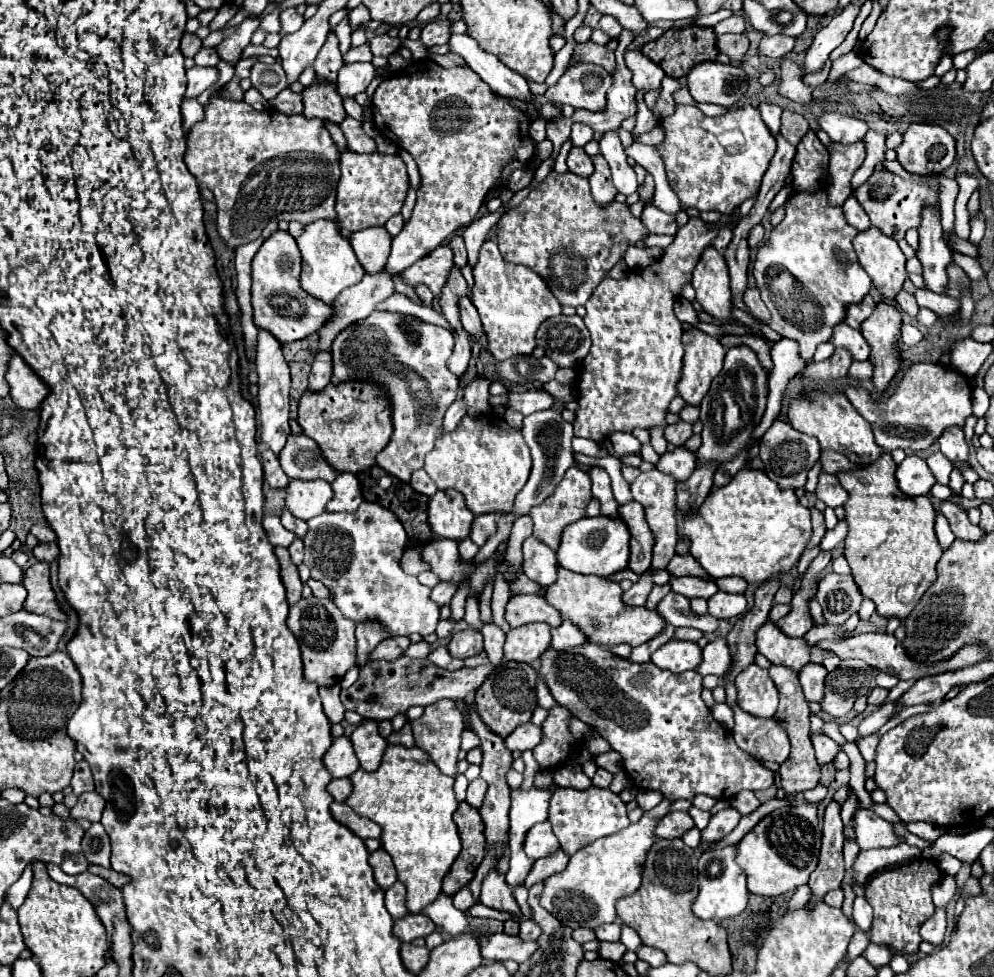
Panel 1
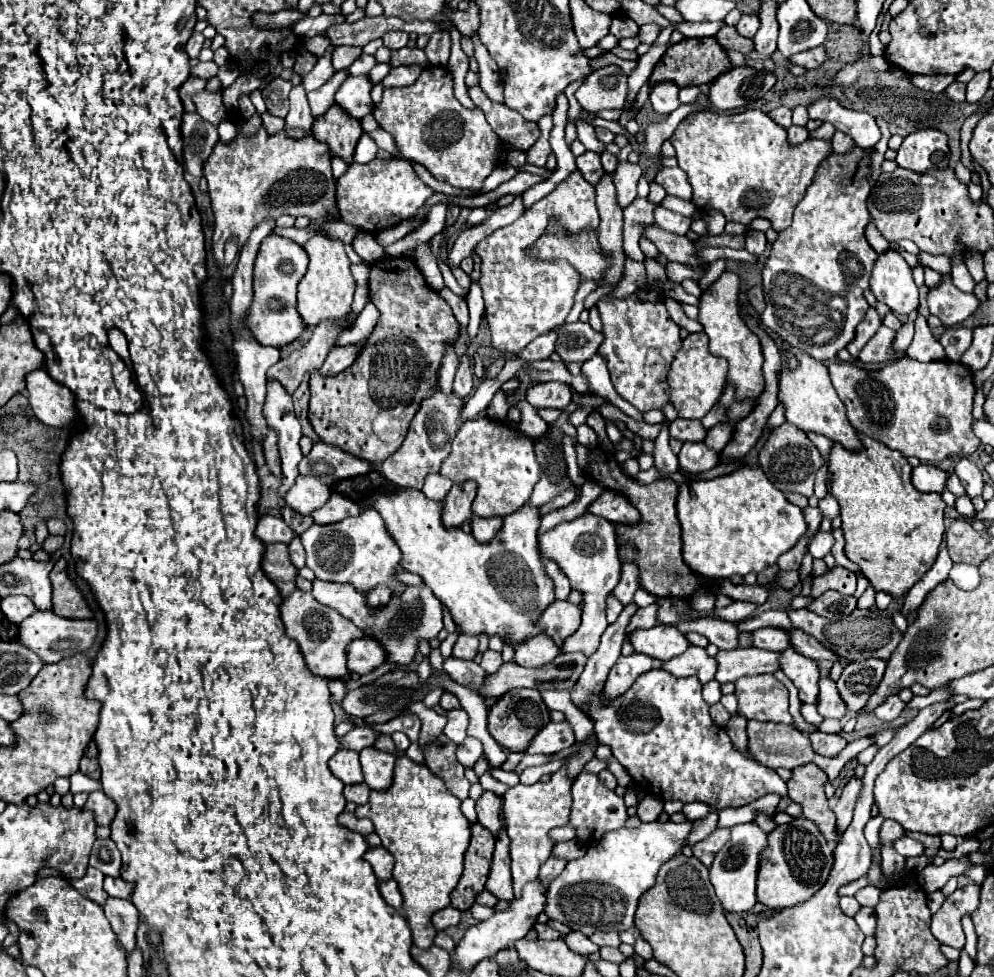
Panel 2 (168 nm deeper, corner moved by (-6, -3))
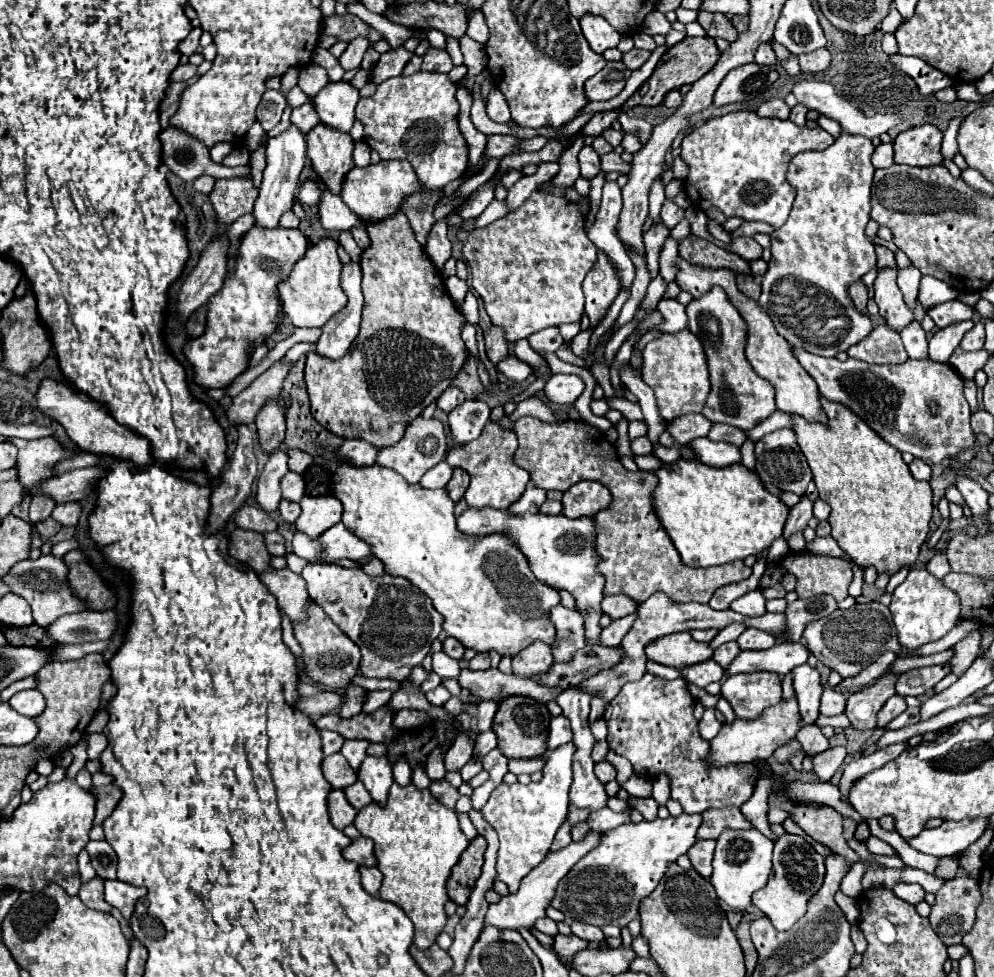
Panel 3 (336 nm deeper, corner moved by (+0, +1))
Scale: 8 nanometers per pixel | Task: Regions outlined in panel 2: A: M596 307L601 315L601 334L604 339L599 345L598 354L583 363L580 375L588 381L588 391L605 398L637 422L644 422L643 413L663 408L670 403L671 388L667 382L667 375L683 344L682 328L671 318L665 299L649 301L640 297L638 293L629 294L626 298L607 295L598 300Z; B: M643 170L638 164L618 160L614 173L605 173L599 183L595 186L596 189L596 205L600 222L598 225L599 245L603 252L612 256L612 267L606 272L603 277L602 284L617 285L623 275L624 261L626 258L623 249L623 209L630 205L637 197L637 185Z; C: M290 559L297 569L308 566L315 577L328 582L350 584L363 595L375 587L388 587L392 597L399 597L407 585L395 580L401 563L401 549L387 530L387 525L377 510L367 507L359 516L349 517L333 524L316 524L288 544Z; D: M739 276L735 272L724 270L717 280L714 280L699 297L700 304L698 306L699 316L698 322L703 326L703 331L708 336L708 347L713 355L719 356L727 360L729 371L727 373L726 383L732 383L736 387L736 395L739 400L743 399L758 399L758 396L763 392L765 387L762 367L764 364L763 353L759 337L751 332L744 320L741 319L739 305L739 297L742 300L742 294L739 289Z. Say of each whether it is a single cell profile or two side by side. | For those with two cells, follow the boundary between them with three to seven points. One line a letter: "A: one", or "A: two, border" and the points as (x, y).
A: two, border (598, 352), (605, 360), (610, 382), (614, 389), (643, 412)
B: two, border (612, 173), (616, 201), (622, 209)
C: two, border (300, 535), (299, 538), (304, 549), (306, 565)
D: one

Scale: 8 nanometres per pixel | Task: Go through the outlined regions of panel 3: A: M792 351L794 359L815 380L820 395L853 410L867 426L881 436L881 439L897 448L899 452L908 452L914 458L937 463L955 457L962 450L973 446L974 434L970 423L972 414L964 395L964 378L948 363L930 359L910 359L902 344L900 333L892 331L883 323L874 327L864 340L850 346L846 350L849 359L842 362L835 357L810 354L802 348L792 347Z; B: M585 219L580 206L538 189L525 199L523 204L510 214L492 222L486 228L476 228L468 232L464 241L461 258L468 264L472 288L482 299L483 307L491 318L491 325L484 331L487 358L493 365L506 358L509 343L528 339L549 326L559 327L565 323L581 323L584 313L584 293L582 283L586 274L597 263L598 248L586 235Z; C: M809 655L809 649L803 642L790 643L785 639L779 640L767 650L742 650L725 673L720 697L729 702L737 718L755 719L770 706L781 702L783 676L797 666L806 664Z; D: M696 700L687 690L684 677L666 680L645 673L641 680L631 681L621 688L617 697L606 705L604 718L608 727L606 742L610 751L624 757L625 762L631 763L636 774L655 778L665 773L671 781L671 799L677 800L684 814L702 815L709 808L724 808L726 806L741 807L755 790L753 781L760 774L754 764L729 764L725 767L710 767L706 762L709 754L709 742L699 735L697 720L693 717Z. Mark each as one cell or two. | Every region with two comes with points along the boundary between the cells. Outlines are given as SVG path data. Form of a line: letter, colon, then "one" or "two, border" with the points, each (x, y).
A: two, border (849, 358), (854, 357), (867, 363), (877, 364), (896, 364), (910, 359)
B: two, border (492, 324), (498, 324), (504, 330), (505, 337), (509, 342)
C: two, border (725, 676), (740, 671), (765, 670), (778, 673), (782, 677)
D: one

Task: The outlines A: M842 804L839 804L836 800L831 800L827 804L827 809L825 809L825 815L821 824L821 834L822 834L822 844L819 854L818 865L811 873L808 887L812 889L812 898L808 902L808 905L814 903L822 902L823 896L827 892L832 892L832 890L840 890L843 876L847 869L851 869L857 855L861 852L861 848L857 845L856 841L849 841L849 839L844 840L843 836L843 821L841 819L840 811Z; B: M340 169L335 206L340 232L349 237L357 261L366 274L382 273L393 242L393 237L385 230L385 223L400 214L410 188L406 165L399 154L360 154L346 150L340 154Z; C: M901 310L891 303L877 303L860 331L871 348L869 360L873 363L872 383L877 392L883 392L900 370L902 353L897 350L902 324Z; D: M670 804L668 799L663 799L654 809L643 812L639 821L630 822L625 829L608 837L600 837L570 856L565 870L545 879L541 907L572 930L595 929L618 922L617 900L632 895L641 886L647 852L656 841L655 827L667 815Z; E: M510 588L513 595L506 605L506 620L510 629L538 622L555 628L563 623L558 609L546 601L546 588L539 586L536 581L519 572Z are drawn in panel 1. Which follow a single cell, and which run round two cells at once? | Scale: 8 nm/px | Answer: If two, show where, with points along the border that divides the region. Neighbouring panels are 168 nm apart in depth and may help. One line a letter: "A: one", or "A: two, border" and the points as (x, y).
A: two, border (844, 840), (842, 842), (842, 858), (845, 871)
B: two, border (384, 226), (361, 228), (348, 236)
C: one
D: one
E: two, border (513, 595), (515, 593), (536, 593), (543, 596)

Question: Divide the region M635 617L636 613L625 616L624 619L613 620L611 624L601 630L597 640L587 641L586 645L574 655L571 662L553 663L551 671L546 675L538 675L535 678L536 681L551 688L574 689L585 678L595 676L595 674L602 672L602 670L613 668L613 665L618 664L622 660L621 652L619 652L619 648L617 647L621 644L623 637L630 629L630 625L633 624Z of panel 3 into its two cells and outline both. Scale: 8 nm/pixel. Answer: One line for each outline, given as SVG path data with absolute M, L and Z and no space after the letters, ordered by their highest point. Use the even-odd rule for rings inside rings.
M636 613L625 616L624 619L613 620L611 624L601 630L597 640L589 640L587 643L601 645L601 647L618 647L630 629L630 625L633 624L635 617Z
M586 643L571 662L553 663L551 671L546 675L538 675L535 679L539 684L551 688L574 689L585 678L613 668L620 660L622 658L619 648Z

